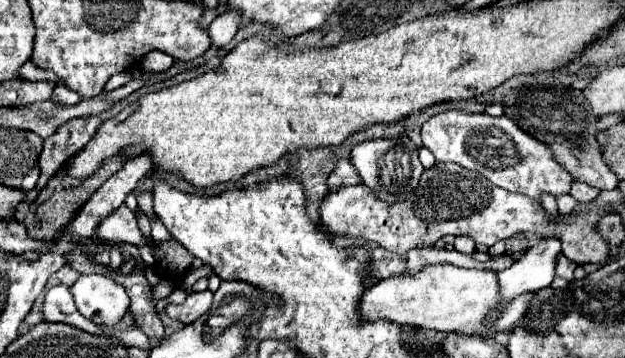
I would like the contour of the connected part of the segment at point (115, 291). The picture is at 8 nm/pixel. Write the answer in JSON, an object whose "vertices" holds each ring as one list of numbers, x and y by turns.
{"vertices":[[80,275,72,285,72,295,78,311,96,325,118,323,130,307,124,287,104,275]]}

